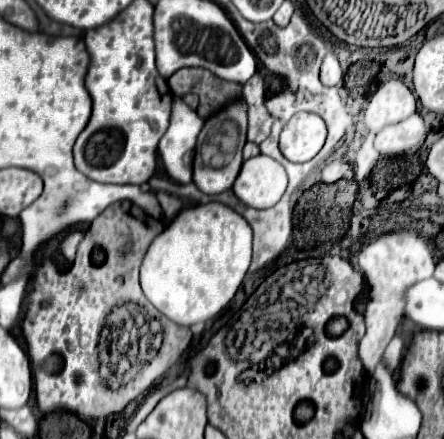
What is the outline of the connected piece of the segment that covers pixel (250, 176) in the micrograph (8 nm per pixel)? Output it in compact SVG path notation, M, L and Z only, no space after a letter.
M256 155L252 159L246 159L242 163L242 169L240 169L240 175L236 177L234 181L234 195L246 203L248 207L254 207L254 209L268 209L272 205L276 205L280 201L280 197L284 195L286 191L286 185L288 185L288 177L286 177L286 171L284 167L272 159L272 157L266 157L266 155Z

